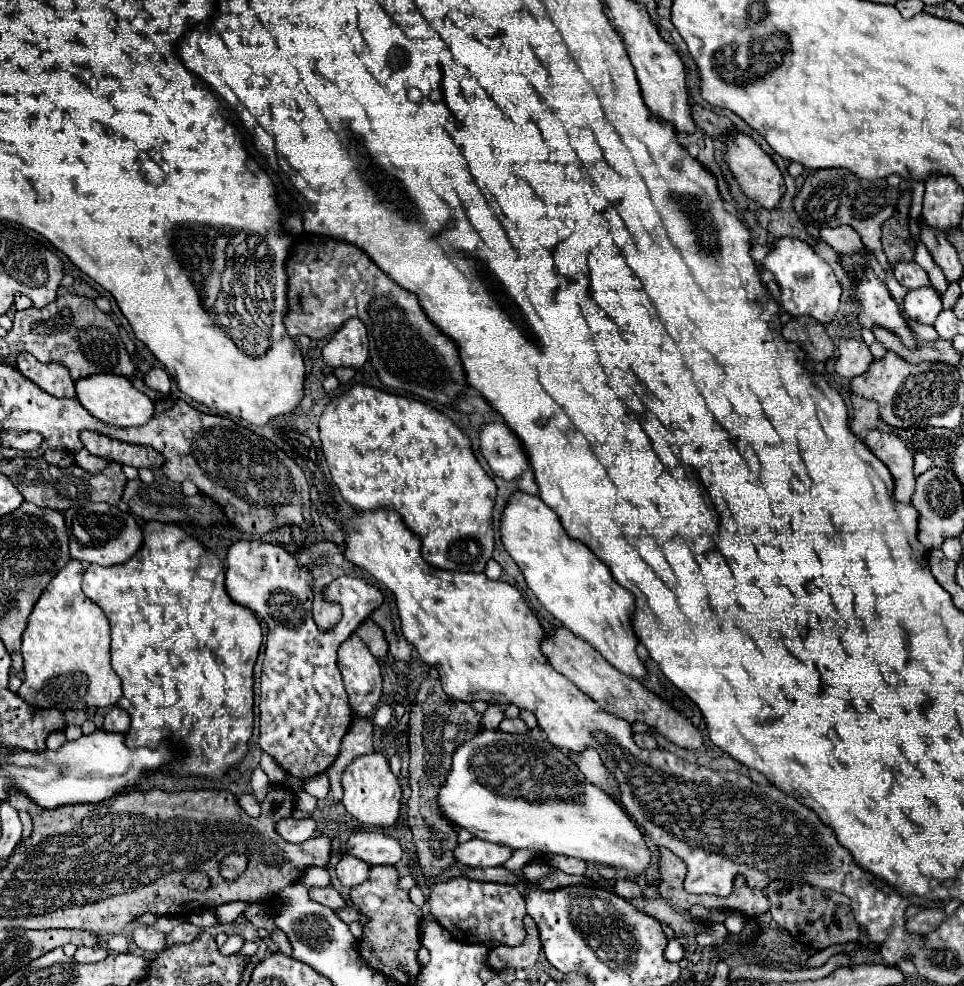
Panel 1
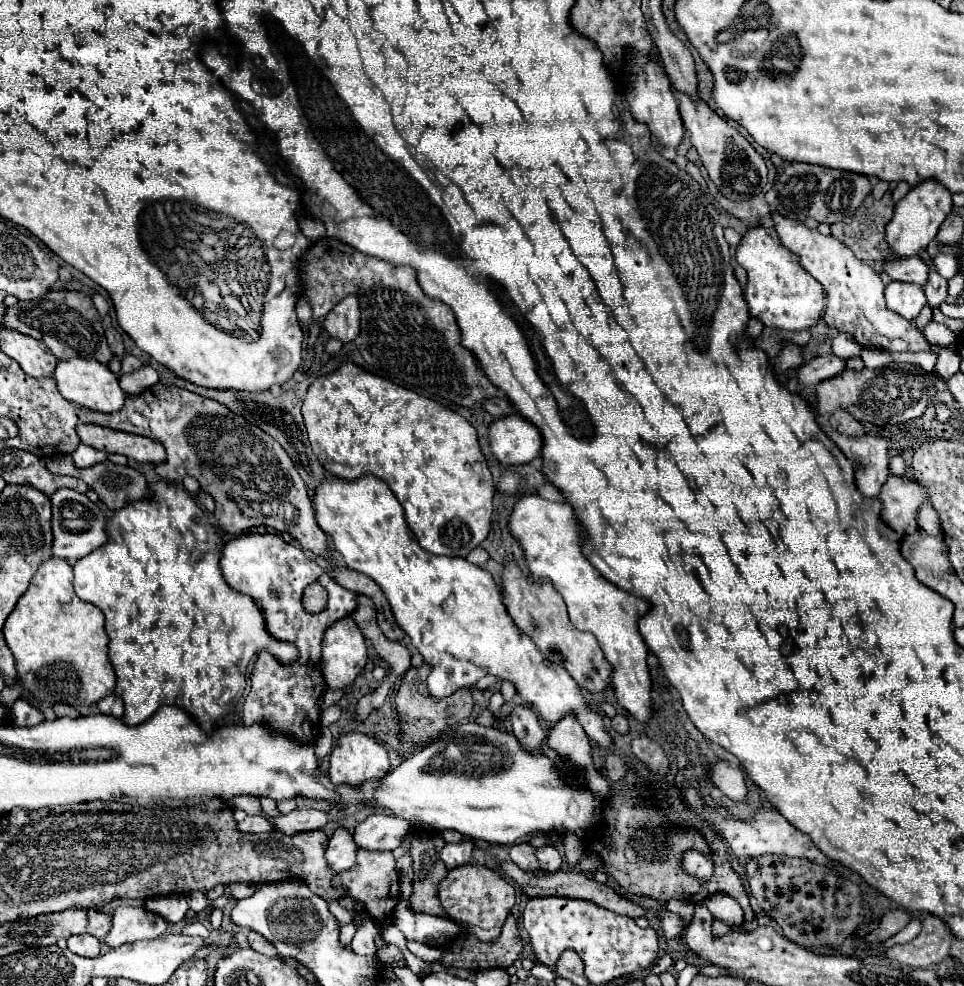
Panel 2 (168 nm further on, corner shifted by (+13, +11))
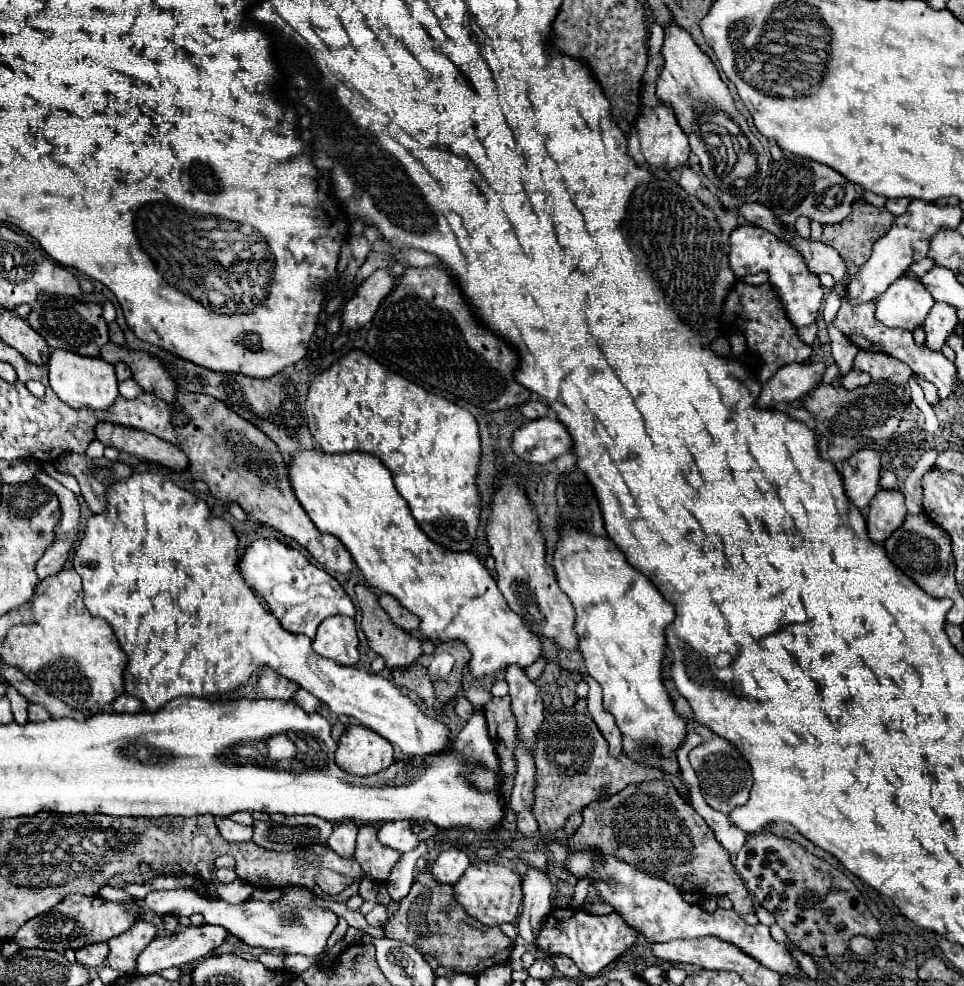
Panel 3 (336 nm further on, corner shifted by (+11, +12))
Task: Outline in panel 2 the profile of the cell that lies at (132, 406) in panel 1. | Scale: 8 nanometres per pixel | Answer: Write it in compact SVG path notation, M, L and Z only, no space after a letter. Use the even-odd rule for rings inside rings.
M76 357L72 361L60 361L56 365L54 379L58 383L60 393L68 401L74 401L74 403L78 403L82 407L88 407L88 409L100 411L100 413L114 413L114 411L124 407L126 393L120 389L118 377L106 365L102 365L98 361L84 361L82 357Z

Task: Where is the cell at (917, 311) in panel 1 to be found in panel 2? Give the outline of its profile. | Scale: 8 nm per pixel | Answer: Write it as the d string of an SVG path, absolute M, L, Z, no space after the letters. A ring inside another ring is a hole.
M890 281L886 285L886 305L888 309L896 311L904 319L912 321L918 317L920 309L926 305L926 295L920 285L902 283L902 281Z

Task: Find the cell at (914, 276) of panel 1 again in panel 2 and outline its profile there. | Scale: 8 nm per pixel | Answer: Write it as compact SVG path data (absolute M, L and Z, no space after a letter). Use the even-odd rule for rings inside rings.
M898 257L886 259L882 273L886 273L894 281L908 281L924 285L928 279L928 267L920 257Z

